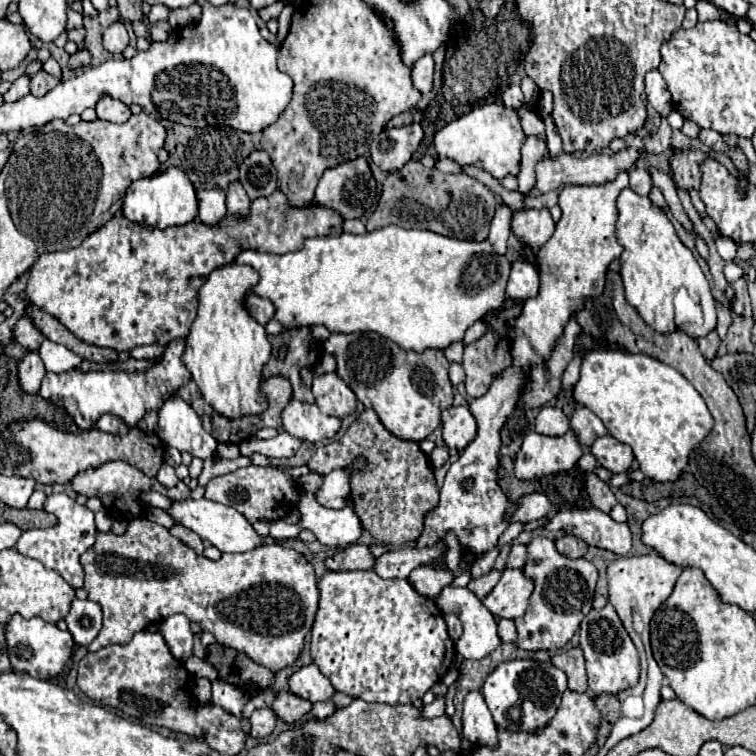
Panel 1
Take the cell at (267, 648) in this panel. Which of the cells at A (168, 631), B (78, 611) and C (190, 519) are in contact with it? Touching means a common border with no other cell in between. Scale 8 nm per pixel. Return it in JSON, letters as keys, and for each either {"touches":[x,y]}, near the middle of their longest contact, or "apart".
{"A":{"touches":[177,613]},"B":{"touches":[101,619]},"C":{"touches":[245,551]}}

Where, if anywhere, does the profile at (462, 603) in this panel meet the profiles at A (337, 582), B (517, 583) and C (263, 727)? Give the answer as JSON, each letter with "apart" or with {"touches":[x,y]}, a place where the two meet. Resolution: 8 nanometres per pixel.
{"A":{"touches":[439,607]},"B":{"touches":[488,609]},"C":"apart"}

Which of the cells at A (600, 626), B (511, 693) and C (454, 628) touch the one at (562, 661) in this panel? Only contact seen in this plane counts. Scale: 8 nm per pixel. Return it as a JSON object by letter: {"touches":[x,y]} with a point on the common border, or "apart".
{"A":{"touches":[585,666]},"B":{"touches":[562,671]},"C":"apart"}

